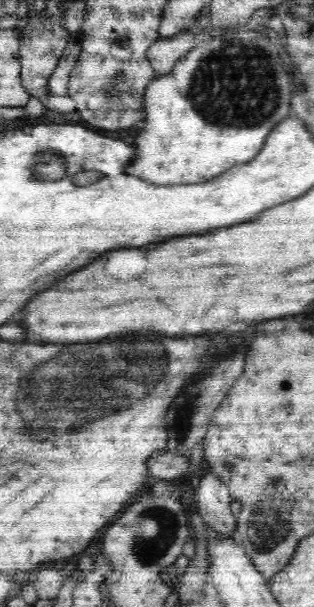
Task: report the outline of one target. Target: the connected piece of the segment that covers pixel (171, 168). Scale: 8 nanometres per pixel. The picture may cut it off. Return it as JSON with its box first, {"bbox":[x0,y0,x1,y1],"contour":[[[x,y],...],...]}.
{"bbox":[127,29,294,184],"contour":[[[257,29],[252,32],[246,30],[246,32],[214,36],[214,38],[210,36],[210,40],[202,48],[193,48],[187,51],[184,56],[176,61],[174,68],[168,74],[153,79],[146,86],[146,90],[144,90],[142,104],[146,115],[144,118],[146,125],[138,133],[138,138],[135,138],[134,149],[136,149],[136,158],[128,165],[127,173],[143,178],[152,184],[192,184],[210,180],[233,166],[248,163],[262,150],[268,134],[272,132],[272,128],[282,122],[282,120],[289,118],[291,114],[292,90],[290,90],[290,82],[294,82],[294,78],[288,80],[290,76],[288,76],[284,64],[291,66],[288,58],[286,58],[286,62],[280,58],[280,48],[270,38],[260,34]]]}

